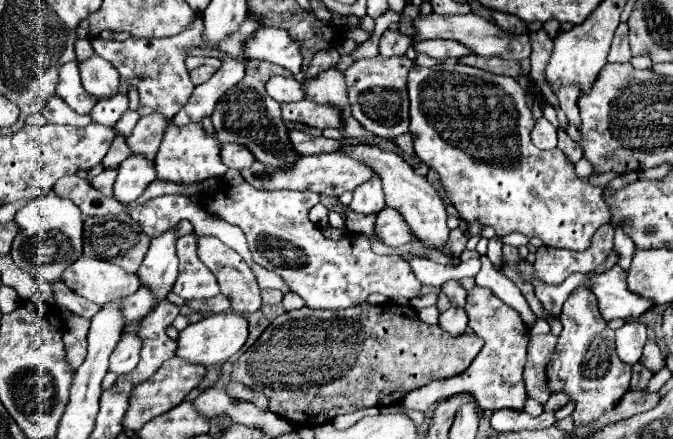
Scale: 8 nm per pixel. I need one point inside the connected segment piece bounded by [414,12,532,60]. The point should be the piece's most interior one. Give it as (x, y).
(483, 38)

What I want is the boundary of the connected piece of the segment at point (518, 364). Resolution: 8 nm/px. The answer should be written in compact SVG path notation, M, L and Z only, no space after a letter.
M474 286L468 292L466 300L466 314L470 316L470 328L476 336L480 336L486 344L476 356L476 360L470 364L470 368L458 376L452 376L448 380L426 384L424 388L416 388L416 392L410 392L404 396L402 406L412 410L428 410L432 404L442 402L456 394L470 394L482 408L486 410L498 410L498 408L512 408L522 412L526 404L526 386L522 380L524 364L526 364L526 346L530 340L528 328L518 316L514 308L504 304L500 298L494 296L492 290Z

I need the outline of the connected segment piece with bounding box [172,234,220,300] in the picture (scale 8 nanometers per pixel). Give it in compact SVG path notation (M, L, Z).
M186 234L176 240L176 256L180 260L180 276L172 288L184 300L190 298L212 298L220 294L216 276L198 262L198 240L196 234Z

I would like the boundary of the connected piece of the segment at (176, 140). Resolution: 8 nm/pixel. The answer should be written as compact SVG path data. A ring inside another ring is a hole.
M168 122L164 130L164 138L156 156L156 172L158 178L170 180L174 184L196 184L206 178L212 178L216 174L226 174L226 166L220 158L220 148L222 144L216 140L214 134L208 134L202 124L186 124L186 126L176 126L174 122Z

